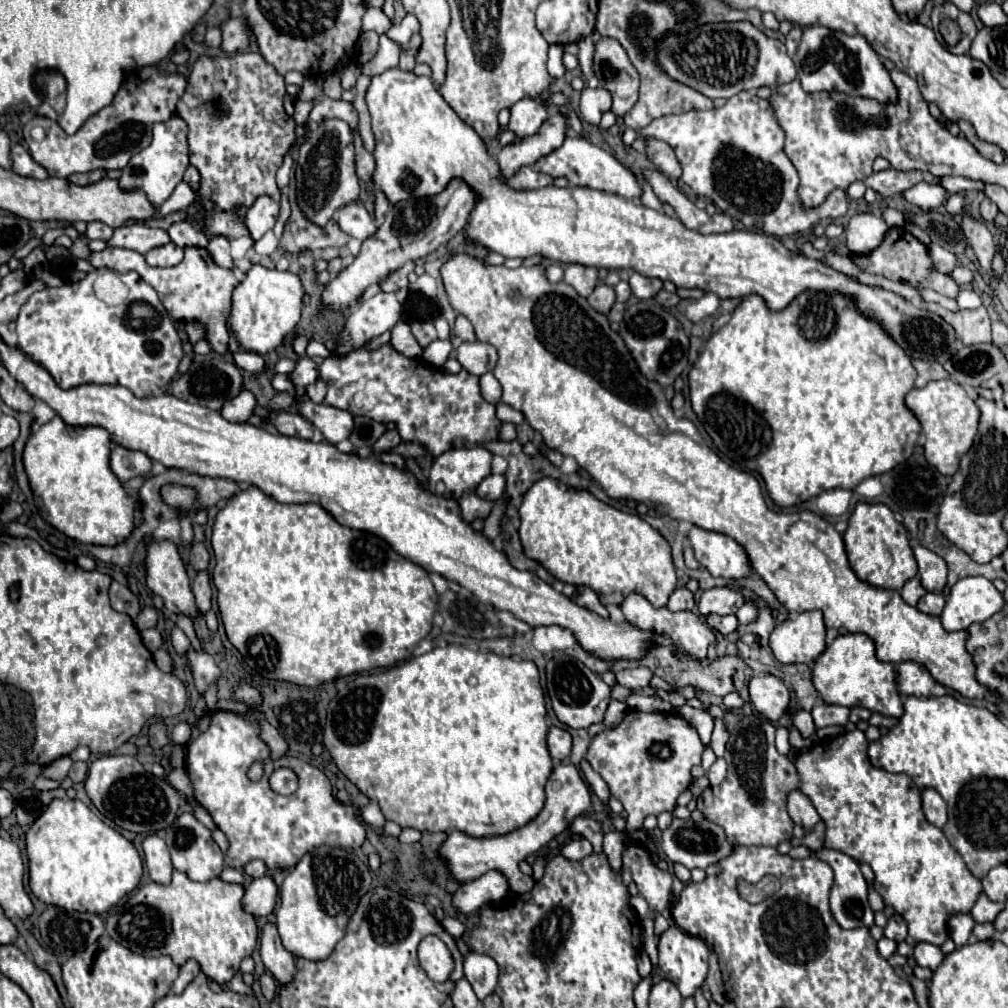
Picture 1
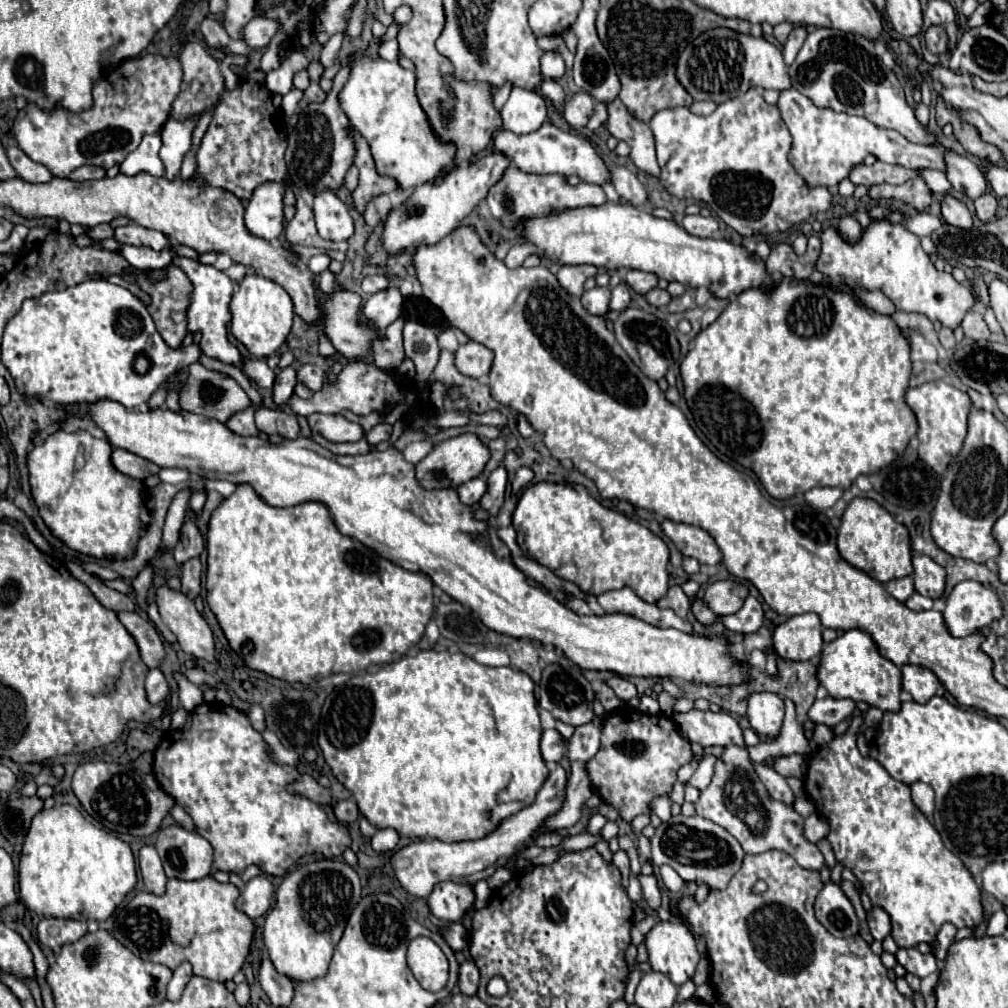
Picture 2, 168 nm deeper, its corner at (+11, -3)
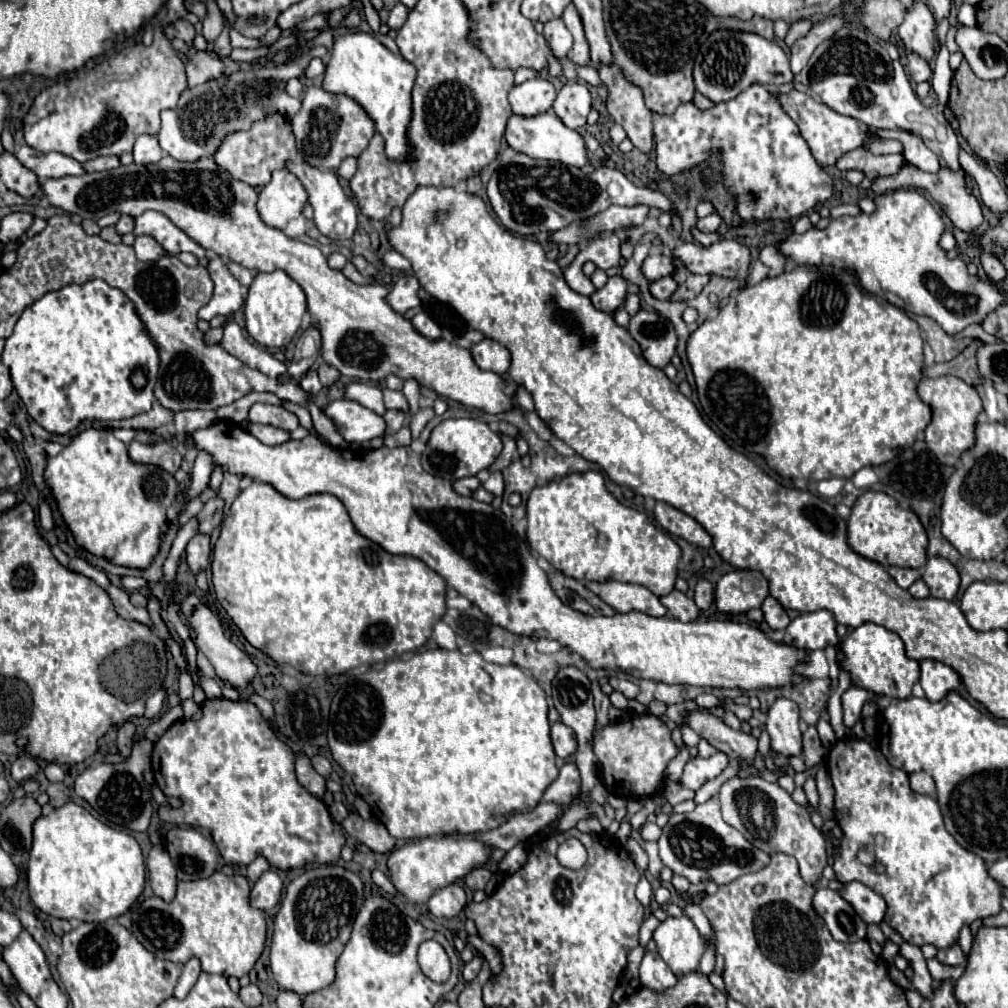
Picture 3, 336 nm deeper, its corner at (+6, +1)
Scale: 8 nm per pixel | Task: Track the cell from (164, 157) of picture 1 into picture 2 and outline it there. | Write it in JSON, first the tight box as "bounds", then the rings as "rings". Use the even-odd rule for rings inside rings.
{"bounds":[119,135,165,177],"rings":[[[145,135],[141,145],[125,157],[125,161],[119,165],[123,175],[135,177],[137,173],[149,173],[153,177],[163,177],[165,175],[165,165],[159,157],[161,149],[161,135]]]}

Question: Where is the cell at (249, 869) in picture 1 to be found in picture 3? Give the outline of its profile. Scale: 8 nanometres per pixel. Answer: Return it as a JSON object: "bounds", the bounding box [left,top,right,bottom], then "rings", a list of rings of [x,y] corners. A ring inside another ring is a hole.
{"bounds":[248,857,270,883],"rings":[[[256,857],[250,865],[248,865],[248,879],[254,883],[258,881],[258,877],[270,869],[270,863],[264,859],[264,857]]]}

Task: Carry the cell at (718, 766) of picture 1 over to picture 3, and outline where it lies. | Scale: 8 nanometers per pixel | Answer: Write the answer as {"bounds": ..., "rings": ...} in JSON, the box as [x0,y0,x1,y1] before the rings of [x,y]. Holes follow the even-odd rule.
{"bounds":[680,753,728,789],"rings":[[[716,753],[712,757],[692,757],[686,767],[684,773],[680,777],[680,785],[686,789],[700,789],[706,781],[718,777],[728,765],[728,757],[726,753]]]}

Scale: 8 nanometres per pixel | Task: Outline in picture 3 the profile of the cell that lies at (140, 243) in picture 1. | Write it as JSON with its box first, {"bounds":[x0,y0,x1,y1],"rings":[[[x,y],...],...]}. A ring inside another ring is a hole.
{"bounds":[134,211,208,257],"rings":[[[146,211],[140,217],[136,217],[136,229],[134,235],[152,235],[170,255],[188,251],[200,257],[206,257],[208,251],[202,249],[194,239],[190,239],[186,233],[182,233],[168,217],[164,217],[158,211]]]}

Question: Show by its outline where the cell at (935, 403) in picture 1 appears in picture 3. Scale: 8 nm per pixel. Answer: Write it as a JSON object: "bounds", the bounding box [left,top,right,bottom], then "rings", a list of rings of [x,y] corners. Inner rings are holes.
{"bounds":[918,375,982,465],"rings":[[[952,375],[938,377],[938,379],[924,377],[918,385],[918,395],[924,403],[928,403],[932,407],[932,421],[926,427],[928,449],[944,465],[954,465],[960,459],[960,455],[974,445],[974,429],[976,429],[978,415],[982,411],[980,395],[976,393],[976,389],[972,385],[968,385],[962,379],[952,377]]]}

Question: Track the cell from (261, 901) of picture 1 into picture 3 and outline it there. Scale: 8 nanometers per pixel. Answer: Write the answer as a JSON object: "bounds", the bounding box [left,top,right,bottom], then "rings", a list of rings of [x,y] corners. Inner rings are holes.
{"bounds":[250,871,282,911],"rings":[[[264,871],[260,875],[260,879],[254,883],[252,887],[252,895],[250,895],[250,903],[256,909],[262,911],[270,911],[278,905],[282,895],[282,879],[278,877],[276,871]]]}

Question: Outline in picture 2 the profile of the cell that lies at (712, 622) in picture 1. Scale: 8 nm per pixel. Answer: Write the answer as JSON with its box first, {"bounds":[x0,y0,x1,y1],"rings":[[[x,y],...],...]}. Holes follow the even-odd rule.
{"bounds":[691,599,717,625],"rings":[[[695,599],[695,601],[693,601],[691,611],[693,611],[695,619],[697,619],[701,625],[713,625],[713,623],[717,621],[717,615],[715,615],[713,611],[709,611],[709,609],[701,603],[701,599]]]}

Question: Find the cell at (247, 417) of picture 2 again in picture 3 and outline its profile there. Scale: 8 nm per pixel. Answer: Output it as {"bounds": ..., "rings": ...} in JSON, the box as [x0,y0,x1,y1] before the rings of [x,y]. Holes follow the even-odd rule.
{"bounds":[248,423,290,445],"rings":[[[250,423],[248,431],[260,439],[266,445],[284,445],[286,441],[290,441],[290,433],[272,425],[260,425],[260,423]]]}

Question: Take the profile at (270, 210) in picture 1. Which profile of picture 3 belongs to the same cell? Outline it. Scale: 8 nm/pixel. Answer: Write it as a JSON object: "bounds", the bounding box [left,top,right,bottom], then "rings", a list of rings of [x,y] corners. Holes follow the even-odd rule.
{"bounds":[258,169,308,229],"rings":[[[288,169],[272,173],[270,183],[260,191],[258,213],[262,221],[276,229],[286,229],[288,221],[302,215],[308,193],[302,181]]]}

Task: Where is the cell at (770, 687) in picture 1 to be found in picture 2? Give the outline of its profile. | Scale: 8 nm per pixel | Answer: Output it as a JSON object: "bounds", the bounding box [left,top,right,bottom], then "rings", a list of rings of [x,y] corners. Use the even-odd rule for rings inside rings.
{"bounds":[747,693,785,737],"rings":[[[751,693],[747,701],[747,719],[755,733],[777,737],[785,715],[783,699],[777,693]]]}

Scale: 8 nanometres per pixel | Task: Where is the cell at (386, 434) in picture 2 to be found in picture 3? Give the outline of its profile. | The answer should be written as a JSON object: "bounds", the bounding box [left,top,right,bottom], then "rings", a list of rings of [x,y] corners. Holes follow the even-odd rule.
{"bounds":[384,409,406,435],"rings":[[[398,409],[386,411],[386,413],[384,413],[384,421],[388,423],[388,435],[396,433],[396,431],[404,425],[404,419],[406,419],[406,413],[404,413],[404,411],[398,411]]]}

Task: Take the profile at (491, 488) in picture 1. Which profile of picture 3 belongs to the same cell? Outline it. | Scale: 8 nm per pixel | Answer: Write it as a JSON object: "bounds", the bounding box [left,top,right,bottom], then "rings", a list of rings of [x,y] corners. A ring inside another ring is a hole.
{"bounds":[452,477,480,495],"rings":[[[464,477],[464,479],[456,479],[452,487],[458,495],[472,495],[480,487],[480,481],[476,477]]]}

